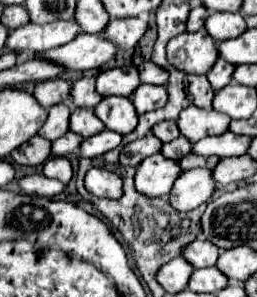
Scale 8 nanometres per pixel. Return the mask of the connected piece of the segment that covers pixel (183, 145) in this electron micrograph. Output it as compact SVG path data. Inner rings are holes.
M179 136L167 144L163 144L161 152L165 154L165 158L173 158L173 160L181 160L183 154L189 154L191 152L191 142L185 138L185 136Z

